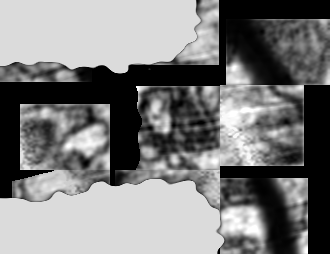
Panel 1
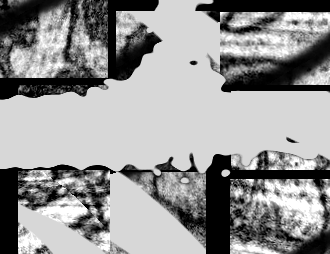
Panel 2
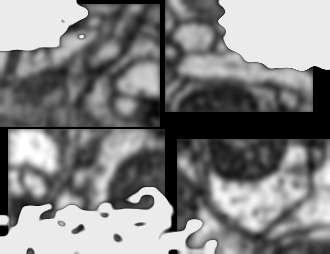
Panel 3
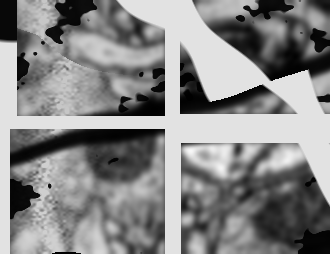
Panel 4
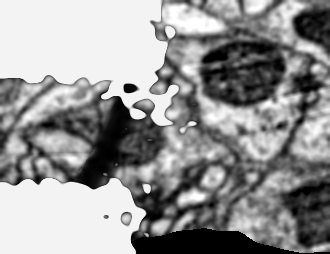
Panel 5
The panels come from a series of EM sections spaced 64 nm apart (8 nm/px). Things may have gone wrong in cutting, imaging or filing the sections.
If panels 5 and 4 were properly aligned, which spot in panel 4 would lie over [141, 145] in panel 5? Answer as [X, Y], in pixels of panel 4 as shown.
[130, 148]

